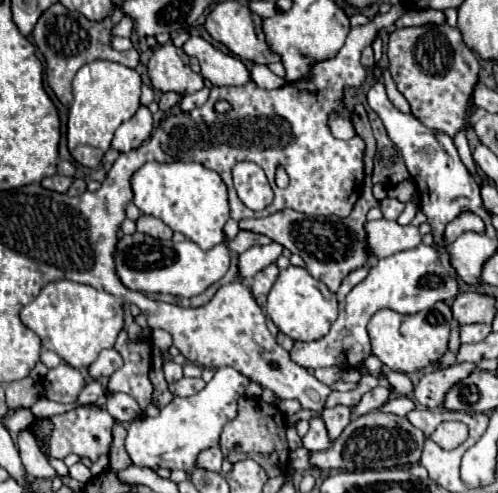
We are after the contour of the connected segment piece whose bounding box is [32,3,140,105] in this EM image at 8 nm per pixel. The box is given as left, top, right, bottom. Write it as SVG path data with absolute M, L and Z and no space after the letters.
M62 3L50 5L40 15L32 35L34 35L38 49L42 51L44 59L46 59L46 81L64 105L72 103L72 79L84 63L92 63L96 59L106 59L106 61L116 61L116 63L122 63L122 65L134 69L140 61L140 55L136 49L128 49L128 51L114 51L112 49L112 45L110 45L110 41L112 41L110 17L106 17L102 21L90 21L84 15L80 15L78 11L68 11Z

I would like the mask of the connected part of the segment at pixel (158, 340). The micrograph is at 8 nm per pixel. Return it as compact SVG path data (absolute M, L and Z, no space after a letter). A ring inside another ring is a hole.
M156 329L156 331L152 333L152 339L154 339L156 347L162 349L162 351L168 351L168 347L172 345L172 335L170 335L168 331L162 331L162 329Z

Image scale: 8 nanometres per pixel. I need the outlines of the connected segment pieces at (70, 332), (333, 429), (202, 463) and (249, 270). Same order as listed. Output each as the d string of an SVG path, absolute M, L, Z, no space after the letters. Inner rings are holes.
M52 281L22 309L20 319L42 339L42 349L50 349L68 365L82 369L90 367L102 349L114 347L116 337L124 327L124 309L122 299L106 291L74 281Z
M338 405L334 409L324 409L320 413L322 421L326 423L326 429L328 429L328 437L330 441L334 441L342 431L344 427L350 423L350 409L344 407L344 405Z
M210 447L208 451L202 451L202 453L198 455L198 459L196 459L196 467L220 473L222 461L224 461L224 457L222 457L222 451L220 451L220 447Z
M270 243L264 247L250 247L238 257L238 277L250 279L270 263L274 263L282 255L280 243Z

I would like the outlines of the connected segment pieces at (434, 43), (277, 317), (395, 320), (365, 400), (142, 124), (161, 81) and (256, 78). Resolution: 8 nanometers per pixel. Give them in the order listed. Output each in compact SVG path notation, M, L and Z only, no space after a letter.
M397 28L389 37L387 56L398 91L406 97L412 113L426 127L446 133L448 137L468 129L464 111L472 87L478 81L480 61L464 45L458 29Z
M294 265L280 271L272 291L268 293L266 313L272 317L276 327L294 341L316 341L328 335L332 325L328 301L320 293L318 281L304 267L294 267Z
M436 303L428 311L420 311L416 315L400 315L392 309L380 309L368 323L372 353L392 371L414 373L430 367L440 361L440 357L448 351L450 339L450 323L452 311L446 303Z
M376 387L376 389L372 389L370 393L366 393L364 397L362 397L362 401L354 407L354 413L358 413L358 415L364 415L364 413L370 413L370 411L374 411L374 409L380 409L386 401L390 399L390 391L386 389L386 387Z
M142 105L136 115L132 119L128 119L128 123L122 123L116 129L116 135L112 139L112 147L118 149L120 153L128 153L136 147L140 147L154 129L154 121L152 121L152 113L148 111L146 105Z
M172 43L152 51L148 61L148 77L156 89L174 91L180 95L196 93L204 87L204 77L190 69L188 55Z
M254 65L250 73L252 73L252 81L262 89L278 89L286 83L284 79L276 77L266 65Z

